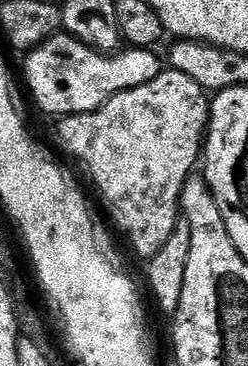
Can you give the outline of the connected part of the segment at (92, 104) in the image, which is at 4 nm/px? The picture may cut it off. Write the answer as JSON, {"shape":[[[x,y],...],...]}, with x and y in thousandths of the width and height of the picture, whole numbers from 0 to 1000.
{"shape":[[[222,96],[101,148],[105,232],[137,251],[141,281],[185,309],[367,309],[472,254],[629,216],[629,205],[661,189],[657,169],[629,148],[597,134],[508,128],[431,150],[359,134],[298,101]]]}

